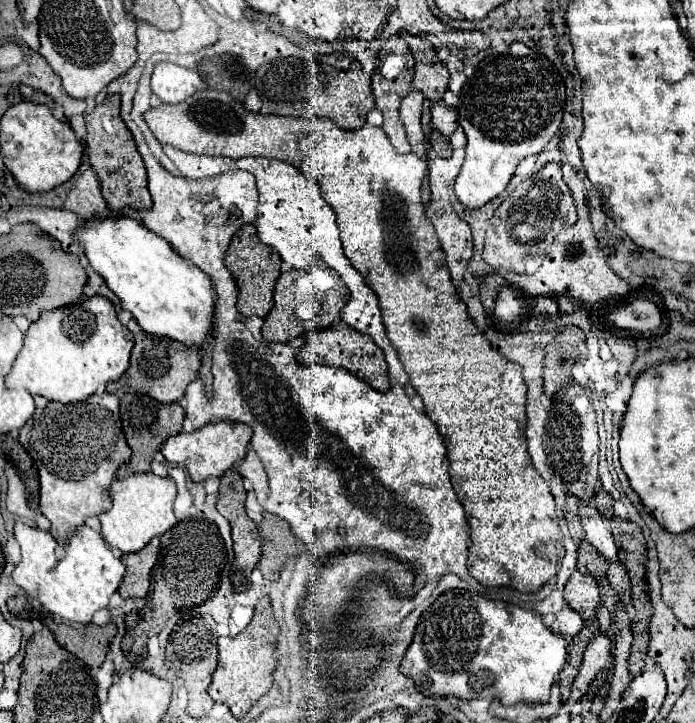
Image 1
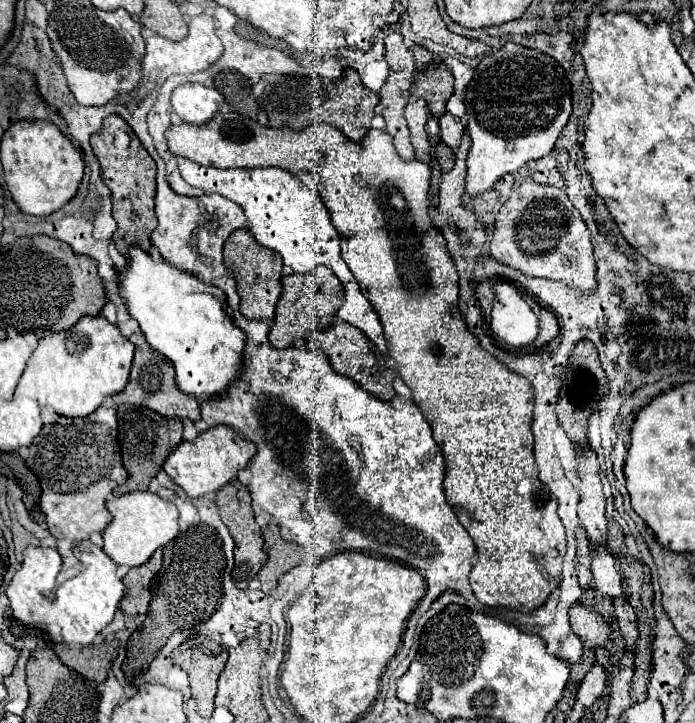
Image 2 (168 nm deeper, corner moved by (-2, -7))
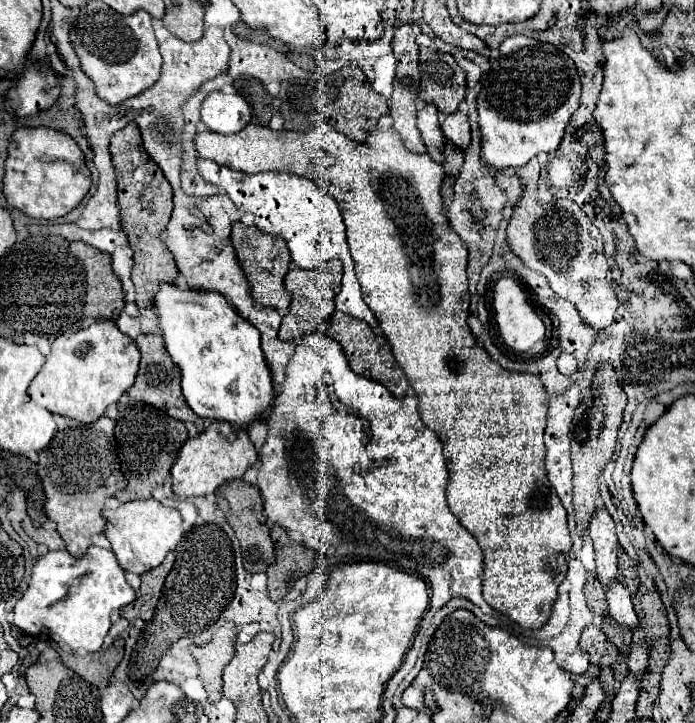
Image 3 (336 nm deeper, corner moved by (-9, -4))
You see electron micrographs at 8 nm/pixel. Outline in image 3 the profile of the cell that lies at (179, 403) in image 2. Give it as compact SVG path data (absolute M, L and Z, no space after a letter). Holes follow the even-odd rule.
M139 335L135 339L137 349L141 353L141 363L139 363L139 371L137 371L137 379L135 385L127 391L127 395L133 401L143 401L149 403L161 411L165 411L169 417L175 417L183 423L193 423L197 429L203 429L203 419L197 417L189 405L185 403L183 395L181 395L181 373L179 367L171 361L169 353L165 351L165 343L161 335Z

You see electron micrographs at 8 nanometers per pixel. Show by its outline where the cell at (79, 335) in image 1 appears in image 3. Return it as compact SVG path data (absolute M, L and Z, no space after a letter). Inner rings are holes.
M113 321L91 323L75 335L61 335L53 341L51 355L29 387L29 399L51 413L95 423L133 385L139 359L135 341L123 335Z

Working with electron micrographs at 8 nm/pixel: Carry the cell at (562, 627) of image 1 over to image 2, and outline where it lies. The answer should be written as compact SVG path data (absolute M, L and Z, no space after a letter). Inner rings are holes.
M572 632L572 634L568 634L568 636L562 640L560 650L558 650L558 656L560 656L562 660L574 664L574 662L580 660L580 656L582 656L582 648L584 648L584 646L580 644L580 636L576 636L576 634Z

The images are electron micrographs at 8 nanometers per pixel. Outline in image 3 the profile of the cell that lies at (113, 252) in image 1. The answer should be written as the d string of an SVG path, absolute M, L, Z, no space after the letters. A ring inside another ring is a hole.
M163 283L155 295L155 311L167 353L181 369L183 397L193 413L235 423L235 429L247 429L251 423L263 421L273 403L273 379L261 351L261 333L239 317L219 293L183 291Z

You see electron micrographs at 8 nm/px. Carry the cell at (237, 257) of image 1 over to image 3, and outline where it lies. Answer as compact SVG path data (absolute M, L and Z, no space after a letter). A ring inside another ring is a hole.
M237 221L233 225L231 231L231 241L237 253L237 261L241 265L241 269L245 271L245 277L249 281L249 289L251 289L251 297L261 303L263 307L273 307L273 309L285 309L291 303L291 293L285 289L283 277L289 271L289 249L287 243L279 237L279 235L271 235L271 233L263 233L257 227L247 227L241 221Z

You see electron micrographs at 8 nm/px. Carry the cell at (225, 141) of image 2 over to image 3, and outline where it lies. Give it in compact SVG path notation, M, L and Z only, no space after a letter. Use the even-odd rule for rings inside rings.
M247 125L243 131L233 133L233 135L219 135L213 131L203 131L195 137L195 147L199 151L201 159L211 159L219 165L231 167L235 171L245 171L245 173L257 173L257 171L285 171L285 173L295 173L295 175L305 175L309 179L313 179L327 195L331 195L337 203L339 209L343 213L343 221L347 227L347 241L349 241L349 249L355 261L355 271L357 271L357 279L361 283L363 289L363 299L365 303L371 307L373 315L377 317L385 337L391 343L393 355L397 359L397 363L403 367L409 385L415 389L417 399L419 399L419 411L421 411L421 421L437 433L437 437L443 443L443 455L447 461L447 471L449 471L449 483L447 483L447 505L451 509L451 513L459 519L459 523L463 527L469 529L469 533L477 539L483 555L485 555L485 581L483 581L483 597L485 601L499 613L507 615L511 621L515 621L517 625L521 625L523 629L541 629L553 609L553 603L557 599L557 589L561 585L561 581L565 579L567 573L567 555L571 549L571 535L569 535L569 527L567 527L567 515L565 509L561 505L561 501L557 499L555 489L551 487L547 475L545 475L545 445L543 445L543 431L545 431L545 421L547 421L547 391L543 389L541 381L531 375L531 373L517 373L517 371L507 371L503 369L497 361L493 361L489 357L489 353L477 345L477 339L471 335L469 325L467 325L467 317L469 317L469 281L467 281L467 245L463 243L463 239L451 229L447 217L443 215L443 207L441 207L441 181L445 177L445 171L439 163L435 163L427 153L423 155L415 155L411 151L405 149L399 133L395 133L395 129L389 131L375 131L373 135L369 135L363 143L355 143L349 137L345 137L343 133L339 133L337 129L333 129L331 125L319 125L315 129L311 129L309 133L293 133L293 131L271 131L269 127L261 127L261 125Z

